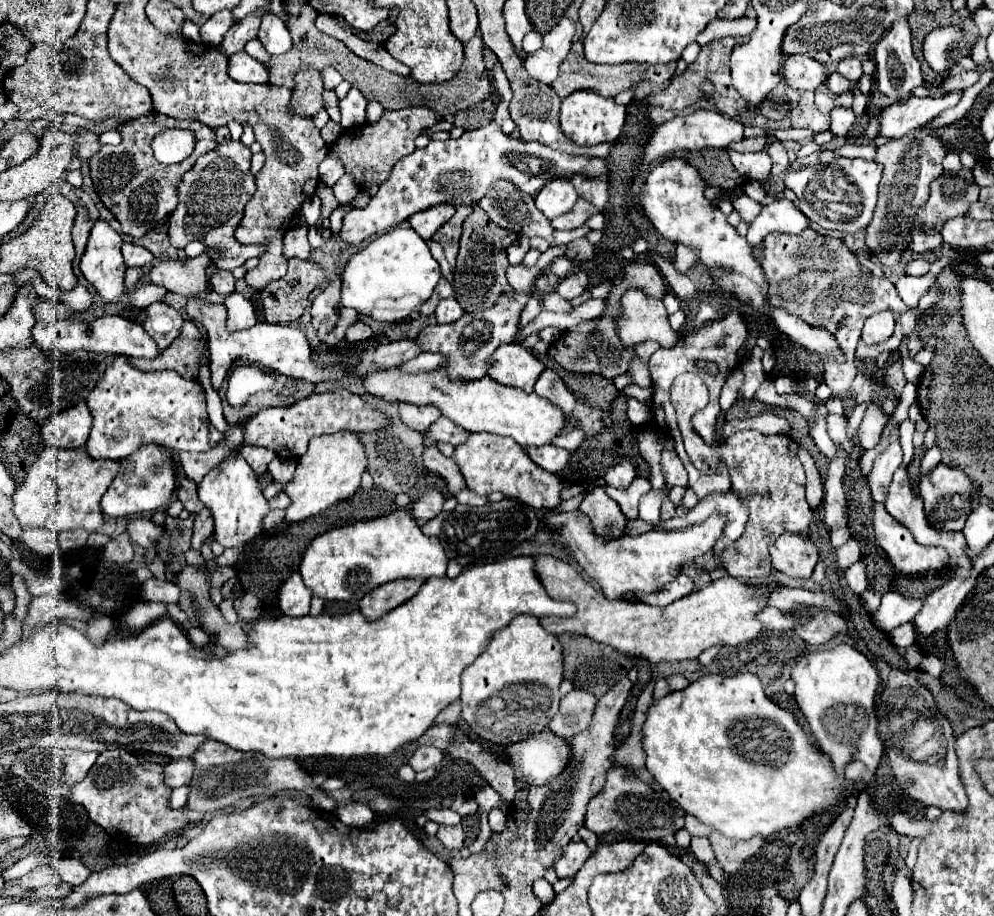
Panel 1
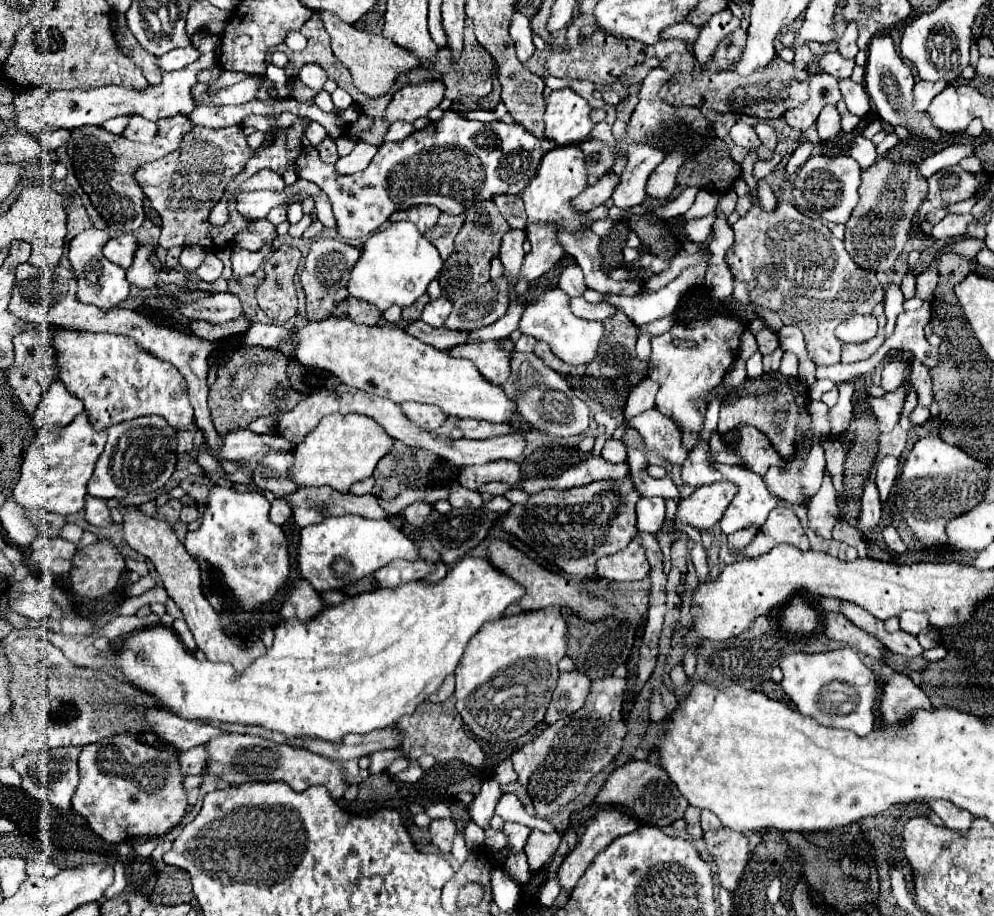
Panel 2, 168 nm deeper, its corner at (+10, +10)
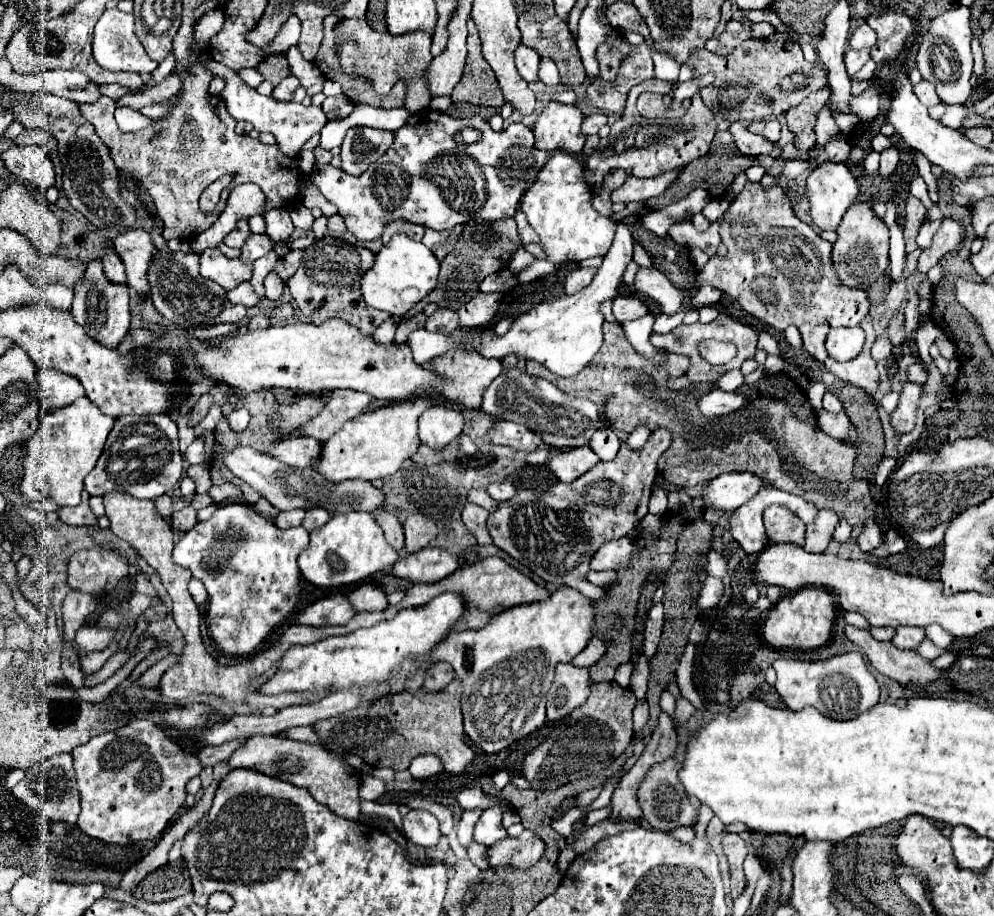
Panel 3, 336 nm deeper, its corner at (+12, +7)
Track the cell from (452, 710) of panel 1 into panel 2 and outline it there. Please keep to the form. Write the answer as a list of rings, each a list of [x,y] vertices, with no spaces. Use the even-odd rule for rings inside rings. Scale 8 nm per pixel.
[[[454,675],[446,677],[444,683],[440,685],[440,689],[428,697],[428,701],[432,701],[432,703],[442,703],[442,701],[446,701],[452,693],[454,693]]]

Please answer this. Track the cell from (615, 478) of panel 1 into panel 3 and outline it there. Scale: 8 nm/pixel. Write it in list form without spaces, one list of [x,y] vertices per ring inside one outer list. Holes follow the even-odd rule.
[[[600,428],[590,438],[590,448],[600,456],[600,460],[614,460],[620,448],[620,440],[612,428]]]

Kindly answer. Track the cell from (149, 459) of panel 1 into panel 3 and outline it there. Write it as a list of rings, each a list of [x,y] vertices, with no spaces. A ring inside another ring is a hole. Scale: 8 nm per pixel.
[[[148,414],[148,416],[124,416],[118,418],[104,446],[102,456],[96,466],[84,478],[84,488],[90,496],[102,496],[108,490],[124,490],[134,498],[154,500],[162,494],[172,492],[172,488],[182,478],[182,456],[178,452],[178,426],[168,414]],[[152,428],[162,428],[162,436],[156,438]]]

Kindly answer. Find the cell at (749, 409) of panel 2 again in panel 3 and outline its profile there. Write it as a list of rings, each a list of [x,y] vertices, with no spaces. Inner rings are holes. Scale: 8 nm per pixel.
[[[608,322],[604,326],[604,344],[600,354],[592,358],[592,366],[586,366],[584,372],[572,378],[560,378],[532,360],[526,362],[526,372],[552,382],[562,392],[602,392],[606,398],[606,418],[612,428],[620,432],[630,434],[638,422],[646,422],[650,428],[668,428],[672,432],[672,446],[664,452],[658,470],[672,486],[686,488],[704,484],[724,472],[752,472],[768,480],[774,488],[802,496],[816,508],[834,510],[852,526],[862,526],[868,518],[876,520],[876,500],[870,492],[870,484],[854,476],[856,448],[852,444],[834,440],[822,430],[802,424],[792,416],[786,402],[772,398],[752,398],[752,404],[744,410],[732,412],[714,422],[696,410],[694,396],[676,394],[676,390],[668,388],[668,378],[686,374],[688,358],[668,354],[668,360],[666,368],[652,366],[632,348],[624,330],[618,324]]]

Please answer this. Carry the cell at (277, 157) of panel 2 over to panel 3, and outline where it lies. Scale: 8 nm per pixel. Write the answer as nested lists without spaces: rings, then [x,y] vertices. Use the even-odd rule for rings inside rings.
[[[222,176],[222,178],[218,178],[214,184],[210,184],[210,186],[204,190],[204,194],[202,194],[202,198],[200,198],[200,206],[202,206],[204,212],[214,210],[214,206],[216,206],[218,200],[220,200],[220,192],[228,186],[230,180],[232,180],[230,176]]]

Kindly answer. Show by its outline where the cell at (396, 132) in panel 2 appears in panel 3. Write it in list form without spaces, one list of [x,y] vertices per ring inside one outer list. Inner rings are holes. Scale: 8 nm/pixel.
[[[366,126],[350,128],[342,142],[342,170],[352,176],[360,176],[374,164],[392,144],[394,134],[390,130],[376,130]]]

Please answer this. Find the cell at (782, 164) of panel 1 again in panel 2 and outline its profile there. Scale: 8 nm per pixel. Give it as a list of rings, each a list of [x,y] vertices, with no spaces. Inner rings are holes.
[[[760,123],[754,129],[756,129],[756,135],[762,141],[762,147],[766,147],[768,151],[774,151],[776,149],[776,133],[774,133],[774,129],[768,123]]]

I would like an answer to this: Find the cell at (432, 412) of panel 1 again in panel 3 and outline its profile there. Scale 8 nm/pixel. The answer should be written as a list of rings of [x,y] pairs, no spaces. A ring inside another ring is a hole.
[[[434,406],[426,410],[418,420],[420,438],[426,446],[440,452],[444,450],[456,436],[460,436],[464,428],[464,416],[460,410]]]

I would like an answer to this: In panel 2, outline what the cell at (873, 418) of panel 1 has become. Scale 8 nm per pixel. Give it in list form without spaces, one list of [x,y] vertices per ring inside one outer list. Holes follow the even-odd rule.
[[[906,387],[884,393],[882,397],[868,397],[866,403],[876,417],[880,433],[890,433],[894,429],[894,425],[900,419],[900,413],[902,413],[904,397],[906,397]]]

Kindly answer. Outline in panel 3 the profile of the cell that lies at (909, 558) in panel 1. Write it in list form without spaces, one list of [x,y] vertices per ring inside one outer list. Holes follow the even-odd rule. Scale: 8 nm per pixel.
[[[888,530],[888,532],[886,532],[886,542],[876,550],[876,556],[886,558],[886,556],[890,556],[890,554],[902,552],[904,548],[906,548],[906,540],[902,538],[902,534],[896,532],[896,530]]]

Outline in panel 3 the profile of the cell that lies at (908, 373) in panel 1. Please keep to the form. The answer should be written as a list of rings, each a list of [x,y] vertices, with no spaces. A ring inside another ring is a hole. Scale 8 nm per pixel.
[[[918,362],[918,364],[912,364],[910,368],[908,368],[908,372],[906,372],[906,376],[908,376],[908,380],[910,382],[918,382],[918,384],[926,384],[926,380],[928,380],[928,370]]]

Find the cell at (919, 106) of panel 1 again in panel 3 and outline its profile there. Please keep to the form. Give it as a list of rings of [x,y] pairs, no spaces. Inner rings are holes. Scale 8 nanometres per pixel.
[[[926,80],[918,82],[918,84],[914,84],[914,86],[912,86],[912,92],[918,96],[918,100],[920,100],[926,108],[936,106],[936,104],[940,102],[940,98],[938,98],[938,94],[936,94],[936,90],[934,90],[932,82],[926,82]]]

